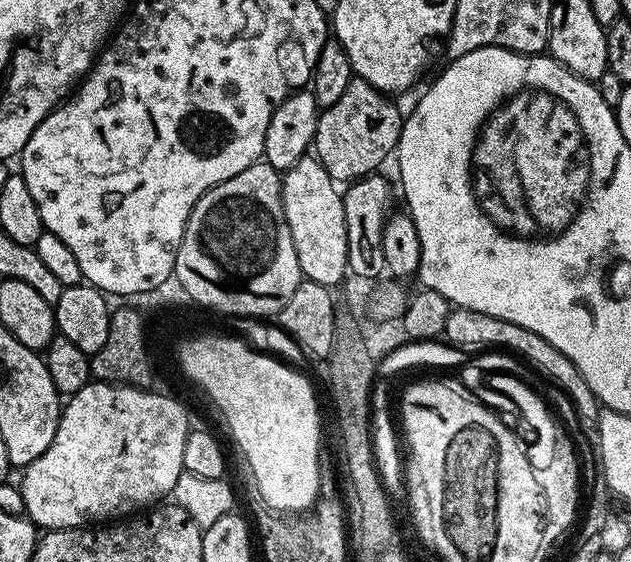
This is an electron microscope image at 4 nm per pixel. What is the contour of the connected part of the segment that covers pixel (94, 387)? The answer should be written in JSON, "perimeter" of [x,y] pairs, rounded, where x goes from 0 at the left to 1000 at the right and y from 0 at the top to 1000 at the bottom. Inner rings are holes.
{"perimeter":[[[144,678],[136,689],[125,692],[125,699],[108,705],[97,733],[97,747],[87,763],[87,785],[81,785],[81,792],[74,799],[74,806],[68,806],[68,813],[49,820],[46,829],[38,833],[35,845],[40,847],[30,854],[30,865],[36,877],[40,916],[52,932],[71,945],[92,945],[108,938],[133,938],[146,932],[149,927],[185,927],[193,920],[204,920],[212,913],[222,911],[231,899],[247,897],[250,891],[273,883],[277,870],[277,856],[284,856],[287,840],[293,836],[290,827],[290,792],[296,792],[303,754],[300,754],[300,738],[293,733],[293,724],[284,712],[273,710],[268,703],[247,703],[246,698],[247,694],[242,692],[193,689],[182,681]]]}

